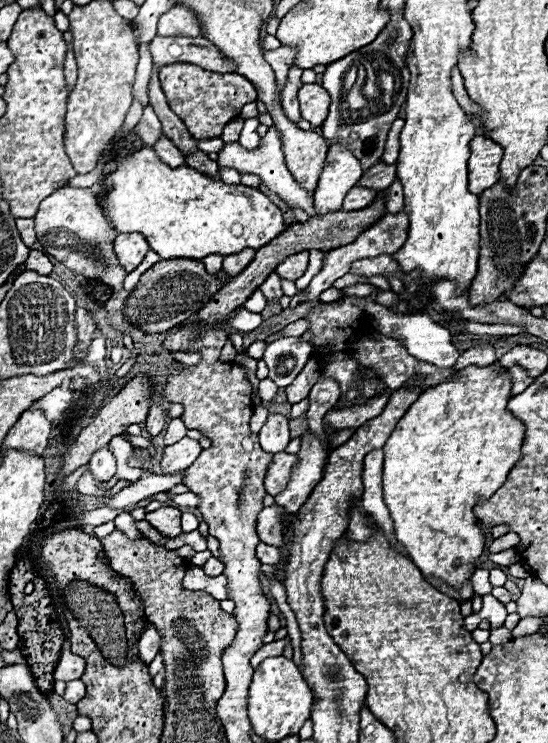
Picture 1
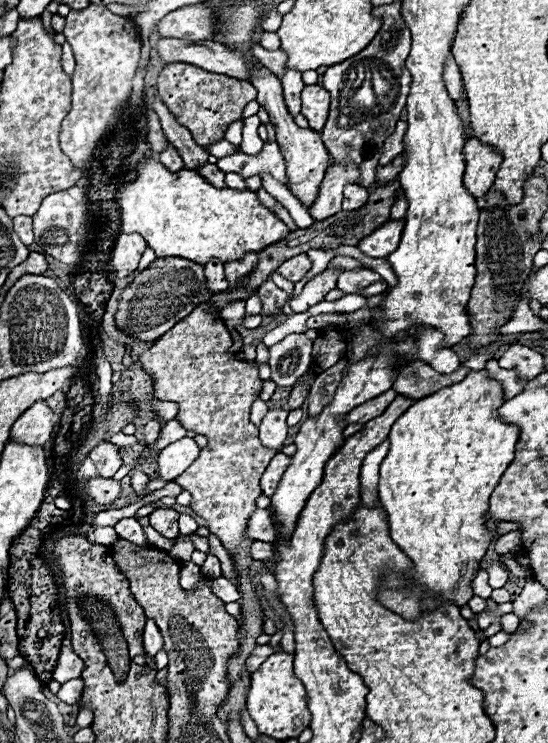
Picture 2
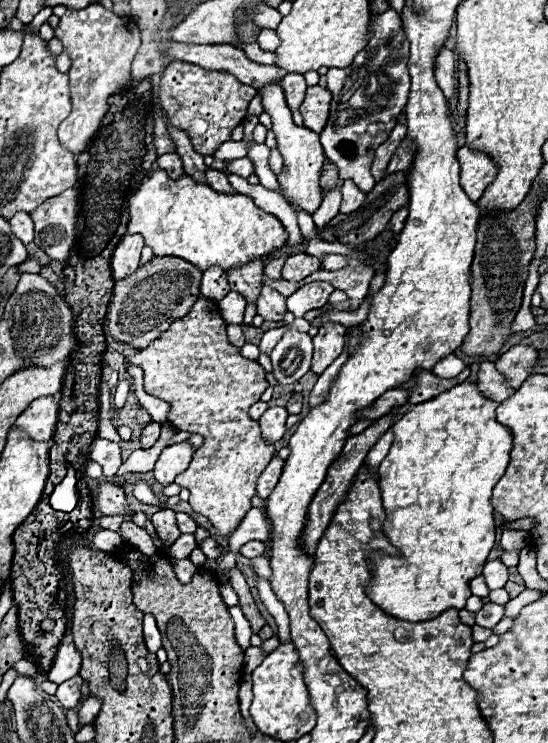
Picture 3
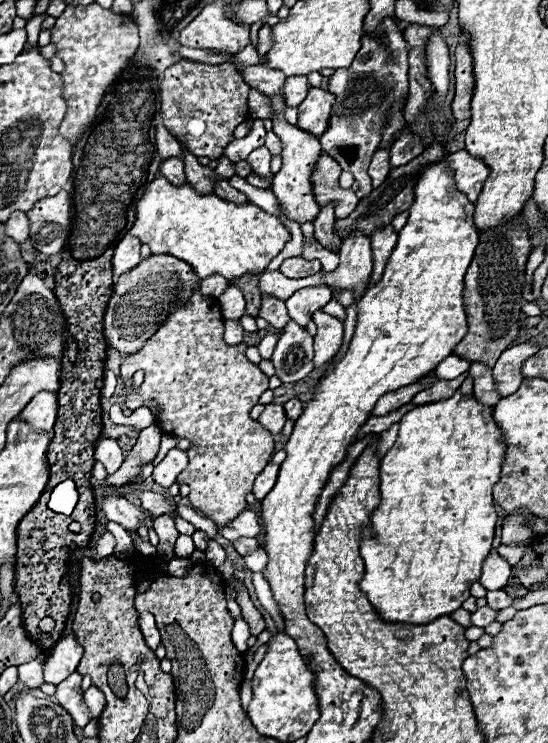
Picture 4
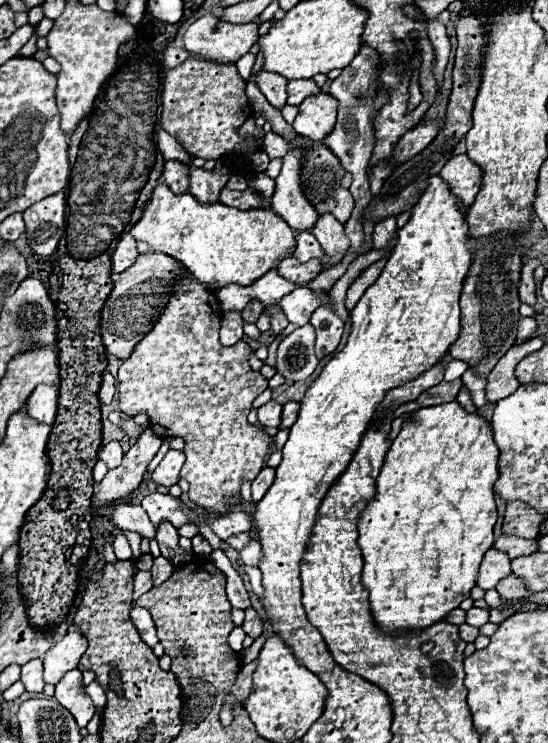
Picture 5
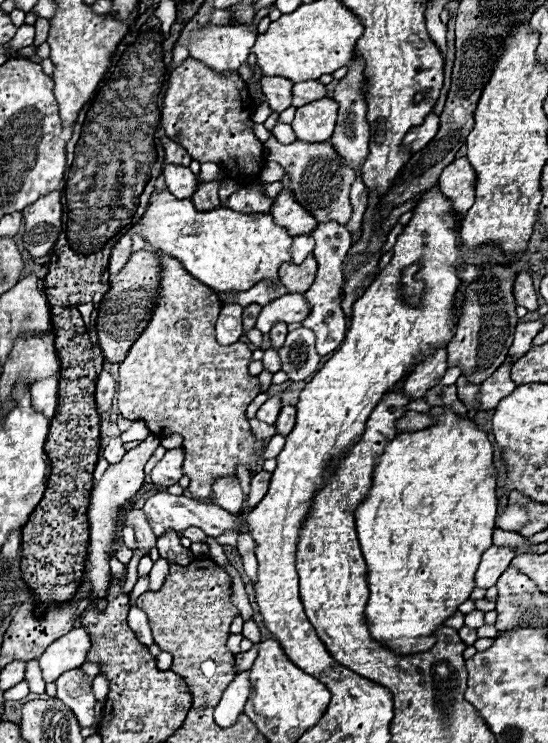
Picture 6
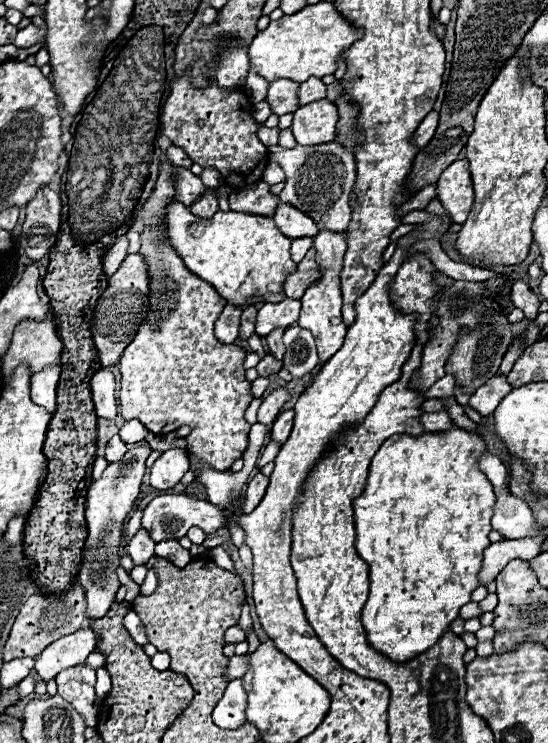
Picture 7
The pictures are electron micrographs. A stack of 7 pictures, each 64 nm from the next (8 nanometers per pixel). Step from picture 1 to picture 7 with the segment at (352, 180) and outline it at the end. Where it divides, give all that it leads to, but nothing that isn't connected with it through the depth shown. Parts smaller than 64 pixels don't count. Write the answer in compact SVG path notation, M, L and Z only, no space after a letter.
M320 230L316 236L314 236L314 248L316 248L316 260L320 264L320 280L310 286L304 296L300 298L302 300L302 314L300 314L300 320L298 324L302 328L308 328L314 338L316 338L316 348L318 348L318 356L320 356L320 362L326 362L344 342L344 336L346 336L346 326L342 322L342 312L340 312L340 306L342 306L342 294L340 294L340 268L342 268L342 260L344 260L344 254L346 254L346 234L344 232L330 232L330 230Z

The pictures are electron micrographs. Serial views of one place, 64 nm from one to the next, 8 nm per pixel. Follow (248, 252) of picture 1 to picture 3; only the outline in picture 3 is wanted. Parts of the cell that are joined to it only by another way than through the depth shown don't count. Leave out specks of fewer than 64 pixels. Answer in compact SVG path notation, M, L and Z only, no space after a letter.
M250 260L240 268L228 270L226 276L234 292L240 292L248 302L256 302L262 288L262 272L264 264L260 260Z

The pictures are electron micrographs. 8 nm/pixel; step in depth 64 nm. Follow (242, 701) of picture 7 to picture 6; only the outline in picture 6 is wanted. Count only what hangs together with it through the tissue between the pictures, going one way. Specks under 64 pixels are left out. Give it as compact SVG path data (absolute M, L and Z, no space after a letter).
M250 670L240 672L234 682L226 688L220 704L214 710L214 720L220 726L232 726L240 712L244 710L246 698L250 694Z

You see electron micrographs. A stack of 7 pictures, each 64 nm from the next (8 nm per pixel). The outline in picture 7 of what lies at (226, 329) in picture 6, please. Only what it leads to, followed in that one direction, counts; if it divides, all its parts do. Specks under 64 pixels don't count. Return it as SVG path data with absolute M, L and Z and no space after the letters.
M226 304L220 318L216 320L216 338L222 344L234 344L240 330L240 314L242 308Z

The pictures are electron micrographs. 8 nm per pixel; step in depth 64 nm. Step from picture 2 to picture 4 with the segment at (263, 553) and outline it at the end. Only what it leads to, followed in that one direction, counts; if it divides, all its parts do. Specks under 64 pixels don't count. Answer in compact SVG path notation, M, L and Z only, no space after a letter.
M238 540L238 542L234 544L234 548L236 548L238 554L246 556L246 554L250 554L252 550L258 550L258 548L260 548L260 542L258 542L258 540Z

